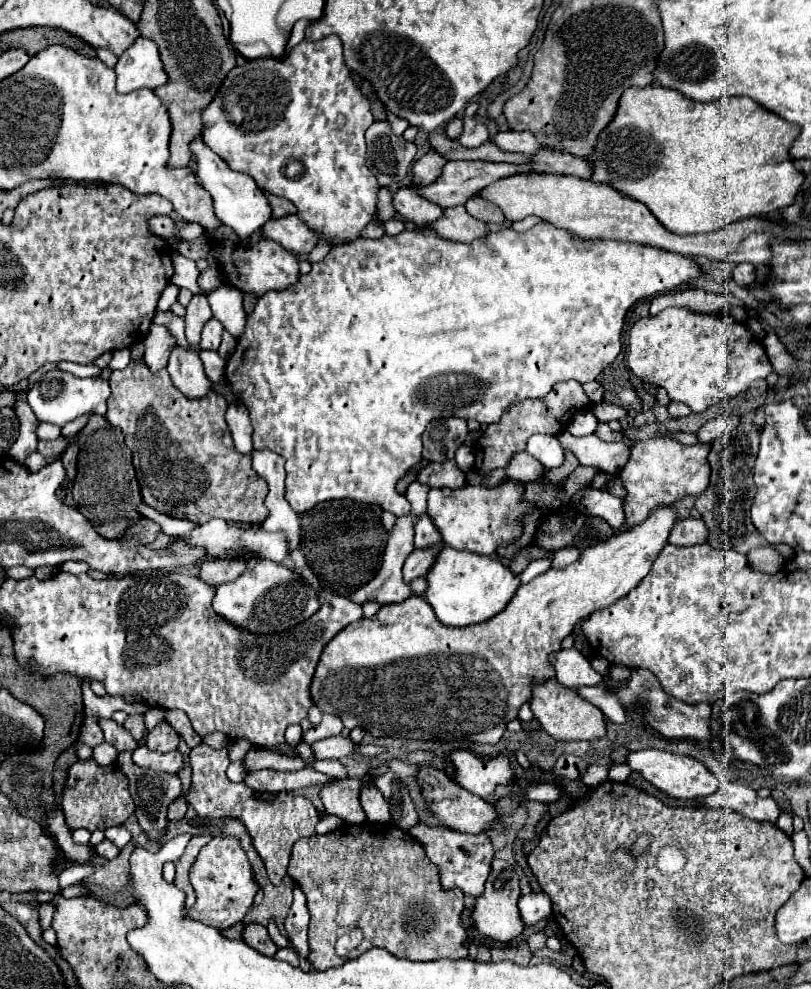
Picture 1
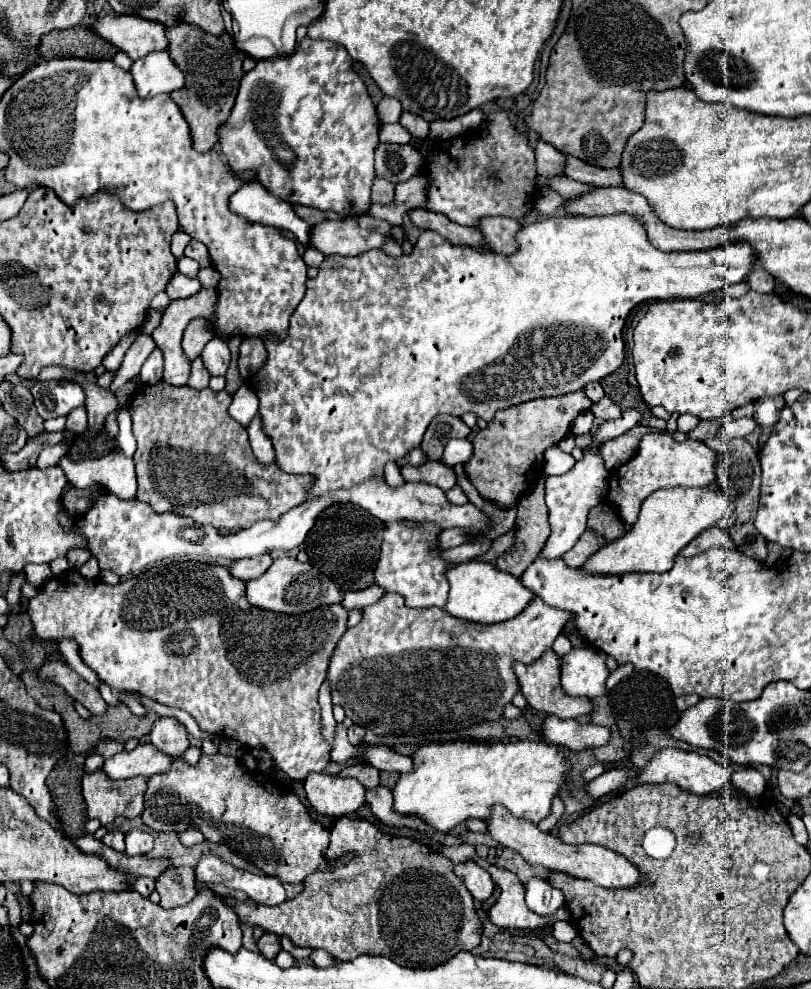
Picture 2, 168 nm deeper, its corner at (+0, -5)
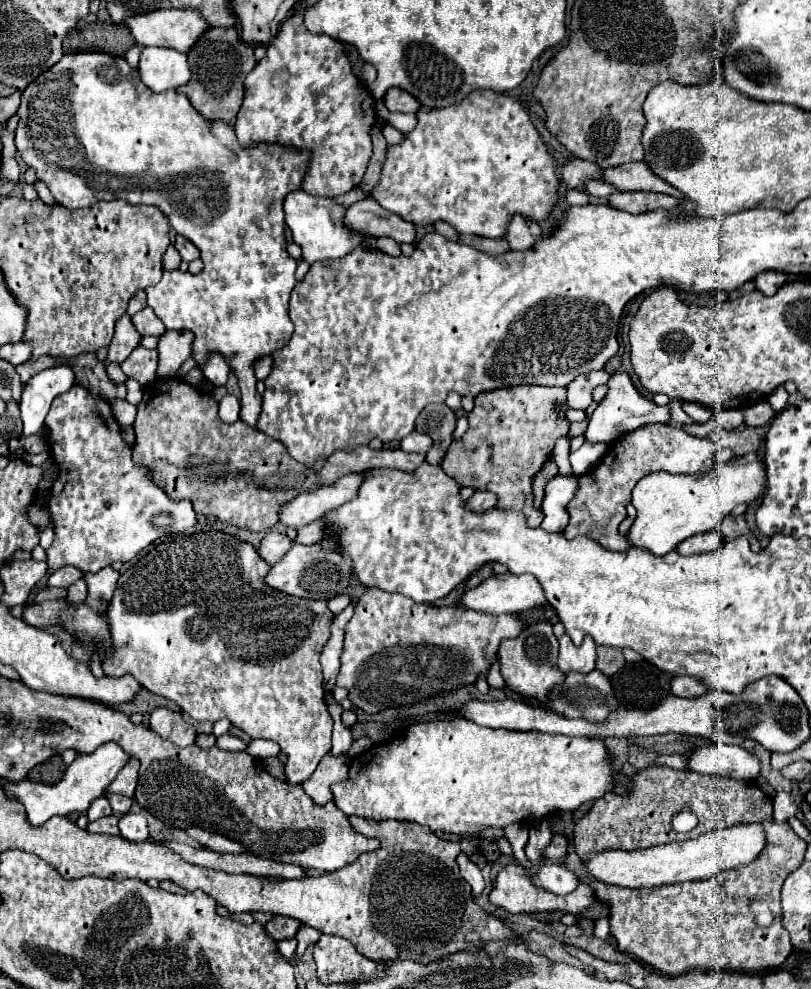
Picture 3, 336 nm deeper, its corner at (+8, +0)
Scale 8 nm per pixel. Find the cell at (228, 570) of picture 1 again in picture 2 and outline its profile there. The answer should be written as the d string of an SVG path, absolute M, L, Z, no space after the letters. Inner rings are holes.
M257 557L257 559L239 559L235 563L231 563L229 571L235 579L243 579L243 581L251 581L259 575L263 575L263 571L267 571L267 567L271 565L271 557Z

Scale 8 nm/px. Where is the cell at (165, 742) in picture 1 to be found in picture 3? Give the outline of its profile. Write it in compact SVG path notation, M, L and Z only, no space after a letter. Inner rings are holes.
M157 708L151 712L149 726L165 740L171 740L175 746L189 746L197 738L193 724L185 722L181 712L173 712L169 708Z

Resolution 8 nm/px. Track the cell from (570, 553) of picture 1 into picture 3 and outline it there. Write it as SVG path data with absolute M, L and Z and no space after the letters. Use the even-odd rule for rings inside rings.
M645 424L641 428L637 428L635 432L627 432L625 436L621 436L617 442L613 442L611 450L605 454L605 458L589 472L579 476L579 490L575 492L575 498L567 504L569 510L569 524L565 526L563 534L571 540L575 536L591 536L593 540L597 540L599 544L603 544L607 550L627 550L629 540L627 536L617 532L619 522L625 518L625 506L631 500L631 490L633 486L647 474L651 472L671 472L671 474L699 474L699 472L707 472L709 468L713 468L713 458L715 458L715 446L711 444L709 438L697 438L687 434L685 430L673 428L669 424Z

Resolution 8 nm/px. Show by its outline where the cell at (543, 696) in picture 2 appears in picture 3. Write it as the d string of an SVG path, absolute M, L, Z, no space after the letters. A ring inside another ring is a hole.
M549 622L527 624L519 632L519 636L503 640L499 646L501 676L505 684L511 690L519 692L521 696L533 696L533 698L545 700L547 690L551 690L555 684L561 684L565 680L565 674L557 668L557 650L559 650L559 642Z

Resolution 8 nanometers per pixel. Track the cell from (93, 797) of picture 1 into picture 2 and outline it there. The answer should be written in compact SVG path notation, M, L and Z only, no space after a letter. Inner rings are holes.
M97 769L83 775L81 787L87 805L87 819L97 819L103 827L111 825L115 817L135 819L145 809L143 799L147 779L143 777L111 781L103 769Z

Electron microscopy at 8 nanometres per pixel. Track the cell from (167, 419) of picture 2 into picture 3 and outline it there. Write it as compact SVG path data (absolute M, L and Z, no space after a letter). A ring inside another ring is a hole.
M179 378L169 380L153 380L145 386L143 402L137 406L137 420L135 420L135 436L137 442L133 446L133 456L137 464L145 464L153 470L153 480L157 484L163 484L167 494L171 498L187 498L191 500L197 514L203 516L215 516L219 520L231 522L239 528L249 528L253 532L267 532L279 522L279 512L285 504L289 504L295 496L307 492L307 488L313 486L313 482L321 484L333 484L339 480L339 476L347 476L353 472L365 472L369 468L395 468L413 472L423 460L423 454L417 452L403 452L401 448L387 448L371 450L369 446L355 446L353 450L335 450L327 466L315 474L311 468L303 466L301 462L293 460L279 440L259 432L257 428L239 422L225 424L217 416L217 402L209 394L199 394L193 386L181 382Z

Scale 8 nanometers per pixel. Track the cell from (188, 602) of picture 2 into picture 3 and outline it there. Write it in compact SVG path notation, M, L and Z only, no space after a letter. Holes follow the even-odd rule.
M221 530L215 532L195 532L189 536L171 536L165 542L151 548L145 556L139 558L137 564L133 564L125 574L121 574L117 582L117 590L111 598L107 618L111 624L111 638L113 638L113 656L103 662L103 670L109 676L123 676L133 674L143 688L167 696L169 700L177 702L183 712L187 712L193 720L221 720L229 718L233 726L247 732L251 738L267 738L275 740L281 746L281 752L287 754L287 764L283 766L287 774L287 782L291 784L303 784L317 764L323 760L325 754L331 750L331 732L333 732L333 718L325 704L325 690L323 690L323 672L319 664L321 650L325 642L329 640L329 624L333 620L331 610L327 608L327 602L319 600L307 600L307 598L295 598L285 592L279 592L265 584L265 576L269 574L271 566L259 556L257 548L245 540L237 540Z

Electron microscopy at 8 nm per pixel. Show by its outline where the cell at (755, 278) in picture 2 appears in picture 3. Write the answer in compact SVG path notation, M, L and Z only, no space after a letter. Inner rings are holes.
M773 270L761 272L761 274L755 278L757 288L759 288L763 294L767 294L767 296L773 296L785 282L787 282L787 274L783 274L783 272L773 272Z

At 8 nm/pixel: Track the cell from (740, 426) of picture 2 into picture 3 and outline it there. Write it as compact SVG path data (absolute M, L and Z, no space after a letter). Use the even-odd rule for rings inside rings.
M757 402L751 408L747 408L745 420L749 426L765 426L767 422L771 422L775 418L775 410L771 408L769 402Z

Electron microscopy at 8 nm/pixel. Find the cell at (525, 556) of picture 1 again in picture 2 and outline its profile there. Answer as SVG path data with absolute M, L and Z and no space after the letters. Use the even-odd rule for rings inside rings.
M537 481L533 489L521 497L517 511L517 543L497 559L497 567L515 577L521 577L523 569L533 563L550 535L548 508L543 495L545 489L541 481Z

